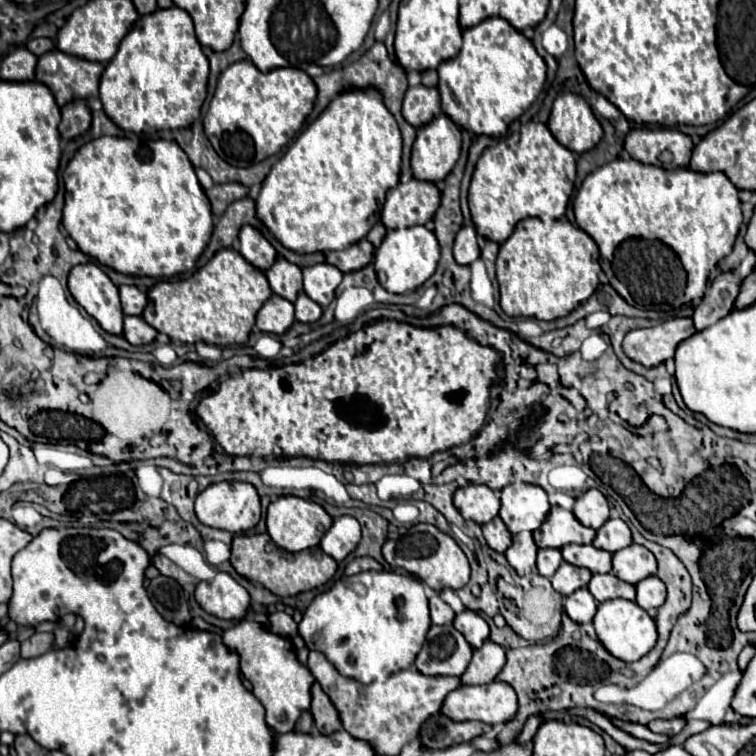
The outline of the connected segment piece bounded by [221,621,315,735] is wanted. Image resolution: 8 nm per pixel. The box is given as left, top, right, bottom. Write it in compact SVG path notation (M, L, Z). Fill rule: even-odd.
M241 621L235 627L223 631L221 637L225 647L239 655L241 673L253 685L253 695L263 703L269 729L275 735L289 733L299 715L311 709L311 687L315 681L311 671L303 663L299 663L291 639L269 633L269 629L265 629L257 621Z

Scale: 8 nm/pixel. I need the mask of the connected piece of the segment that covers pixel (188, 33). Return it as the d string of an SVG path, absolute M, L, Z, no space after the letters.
M179 7L157 9L155 13L141 15L133 29L125 35L117 55L111 59L109 69L105 65L99 83L99 99L105 113L125 131L153 131L153 129L181 129L189 127L199 115L207 95L209 59L205 57L193 29L193 19Z

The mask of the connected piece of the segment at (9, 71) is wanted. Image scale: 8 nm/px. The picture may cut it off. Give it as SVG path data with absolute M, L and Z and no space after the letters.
M21 47L9 53L1 61L1 79L5 81L35 81L35 65L37 57L29 53L29 49Z

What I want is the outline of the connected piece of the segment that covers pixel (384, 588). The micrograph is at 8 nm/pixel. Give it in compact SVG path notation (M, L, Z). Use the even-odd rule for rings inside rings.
M361 571L337 579L329 591L311 601L299 623L299 635L309 649L325 653L341 675L371 683L379 675L409 669L429 627L429 603L421 579L407 573Z

